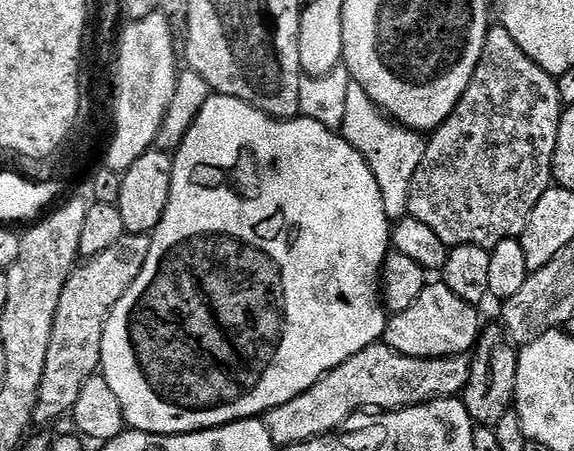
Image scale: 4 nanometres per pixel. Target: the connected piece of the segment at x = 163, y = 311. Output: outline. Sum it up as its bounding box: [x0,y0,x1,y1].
[100,95,390,435]

